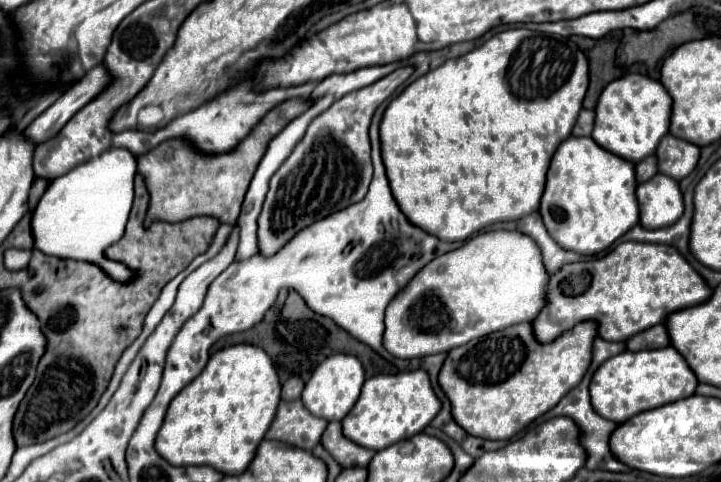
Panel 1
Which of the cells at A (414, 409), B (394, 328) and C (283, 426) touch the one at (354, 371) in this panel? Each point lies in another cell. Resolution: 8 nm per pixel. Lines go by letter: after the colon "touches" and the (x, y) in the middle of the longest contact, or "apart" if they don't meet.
A: touches (355, 401)
B: apart
C: touches (312, 412)

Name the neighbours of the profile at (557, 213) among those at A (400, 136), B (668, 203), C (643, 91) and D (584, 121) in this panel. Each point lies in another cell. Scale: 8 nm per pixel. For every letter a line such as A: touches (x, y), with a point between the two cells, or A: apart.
A: touches (547, 171)
B: touches (637, 204)
C: touches (611, 152)
D: touches (580, 136)

